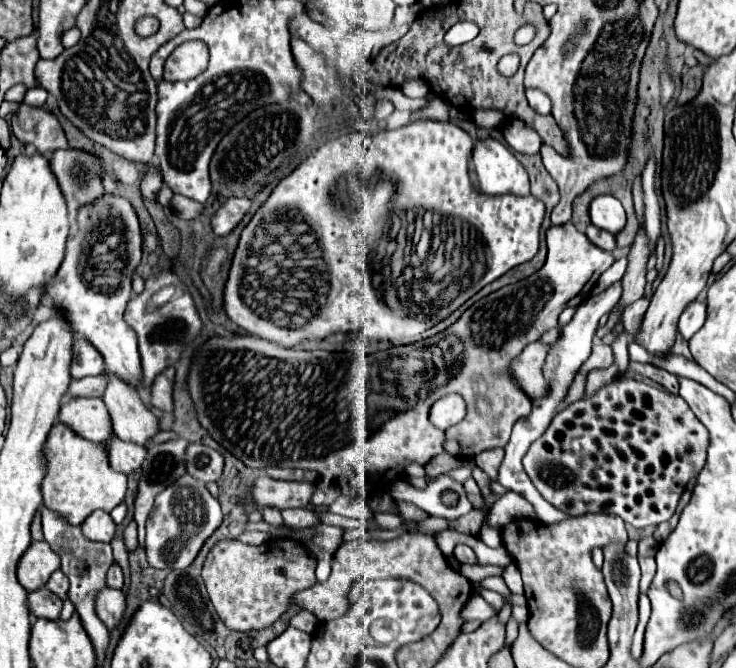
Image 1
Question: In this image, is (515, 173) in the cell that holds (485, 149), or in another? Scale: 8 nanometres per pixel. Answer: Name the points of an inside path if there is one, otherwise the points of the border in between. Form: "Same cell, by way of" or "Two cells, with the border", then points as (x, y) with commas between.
Same cell, by way of (498, 161)

